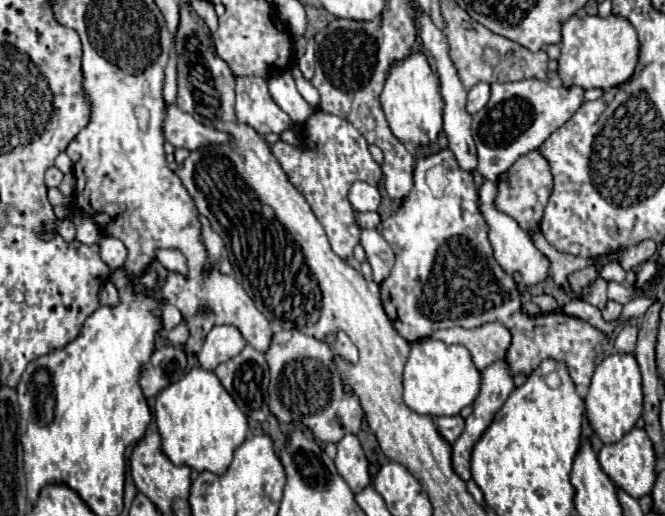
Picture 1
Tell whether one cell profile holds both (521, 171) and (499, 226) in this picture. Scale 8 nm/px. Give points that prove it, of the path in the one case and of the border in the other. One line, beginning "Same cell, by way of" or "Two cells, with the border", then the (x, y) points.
Two cells, with the border (497, 182), (496, 208), (500, 212), (504, 212), (504, 214), (514, 218), (525, 231), (529, 231)

